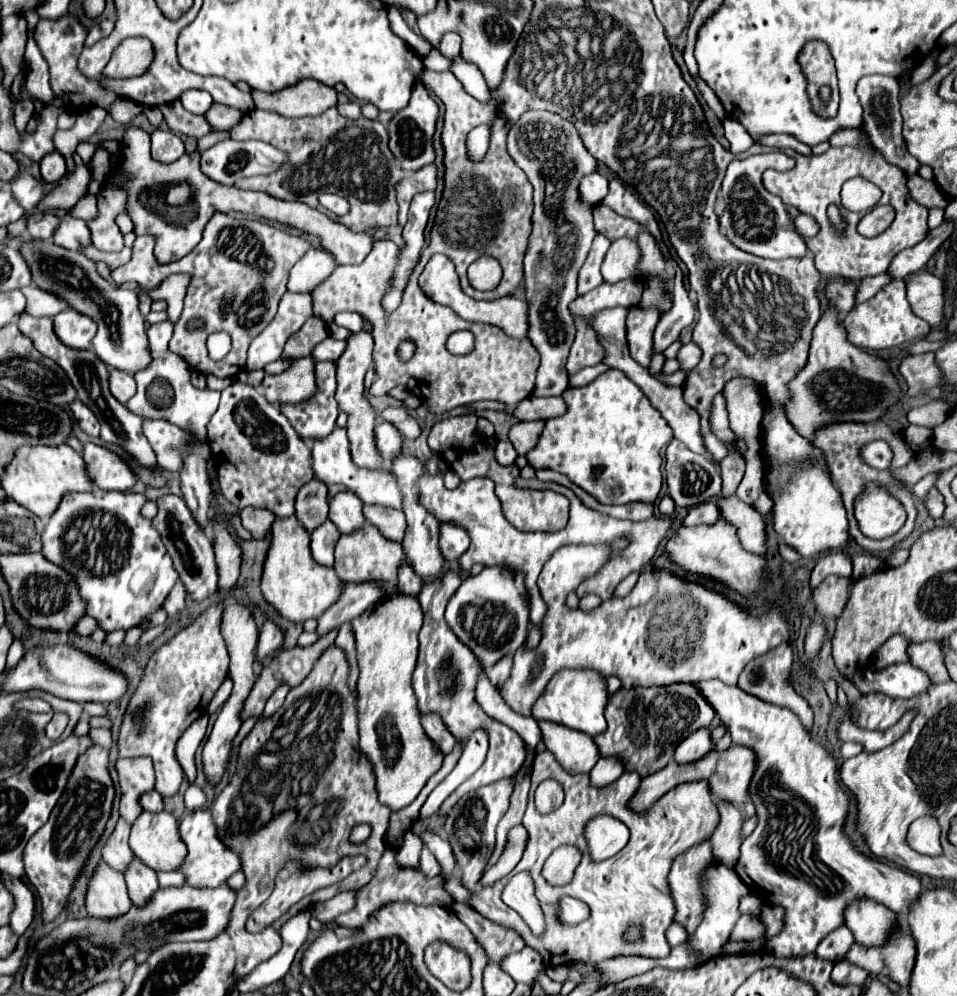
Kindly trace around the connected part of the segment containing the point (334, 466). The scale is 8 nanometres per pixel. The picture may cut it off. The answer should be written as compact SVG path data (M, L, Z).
M335 428L331 436L323 440L313 442L313 470L317 474L317 480L325 484L343 484L351 492L355 492L365 504L383 504L401 510L403 508L403 494L401 488L395 480L395 474L391 468L379 468L379 470L369 470L369 468L359 468L351 460L349 452L349 440L347 440L347 430Z

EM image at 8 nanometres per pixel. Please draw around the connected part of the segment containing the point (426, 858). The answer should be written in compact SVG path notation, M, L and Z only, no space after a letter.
M423 848L423 850L421 850L419 870L421 870L425 876L437 876L437 874L441 872L441 868L439 868L439 864L437 864L435 856L433 856L433 854L431 854L427 848Z

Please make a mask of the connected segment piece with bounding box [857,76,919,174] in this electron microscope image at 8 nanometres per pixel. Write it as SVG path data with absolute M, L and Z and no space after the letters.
M863 76L857 84L857 96L863 106L863 130L867 132L873 148L881 152L881 156L901 168L905 174L915 174L919 162L907 154L903 136L901 136L901 114L899 114L899 82L893 76Z

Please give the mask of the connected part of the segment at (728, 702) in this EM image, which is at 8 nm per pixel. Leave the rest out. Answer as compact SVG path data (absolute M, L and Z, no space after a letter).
M721 680L697 682L697 688L703 690L703 696L707 696L715 712L721 716L733 742L751 748L757 756L755 774L749 784L749 798L757 808L757 828L741 844L741 856L735 864L735 872L751 892L757 892L759 898L785 908L783 930L767 940L765 950L773 956L803 956L815 952L817 944L827 934L845 924L845 908L855 900L867 898L887 906L895 914L909 914L911 906L921 896L921 880L895 866L865 858L853 848L843 834L849 796L839 782L837 762L821 744L811 740L799 718L789 708L763 702L743 692L739 686L727 686Z

